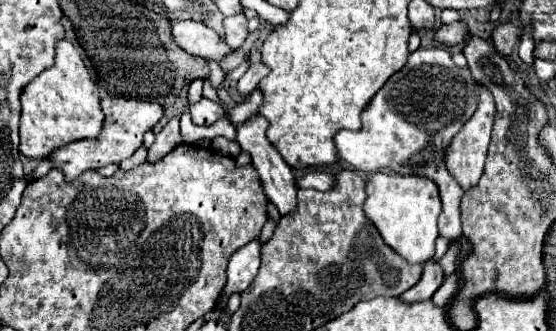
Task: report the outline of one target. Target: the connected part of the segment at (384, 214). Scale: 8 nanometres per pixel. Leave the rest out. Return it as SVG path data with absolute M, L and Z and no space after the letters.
M377 172L367 180L365 216L375 224L389 248L403 256L409 264L423 264L435 254L437 218L441 214L439 190L433 180L423 176L399 176L393 172Z

